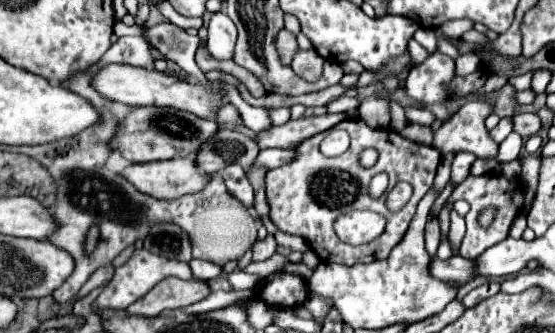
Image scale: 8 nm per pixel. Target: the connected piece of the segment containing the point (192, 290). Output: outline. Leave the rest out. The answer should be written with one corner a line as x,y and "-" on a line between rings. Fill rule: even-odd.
166,277
158,283
146,297
132,303
126,311
128,315
154,317
166,309
178,309
204,299
210,293
208,285
202,281
182,281
178,277

